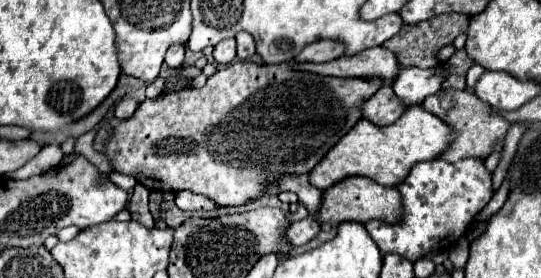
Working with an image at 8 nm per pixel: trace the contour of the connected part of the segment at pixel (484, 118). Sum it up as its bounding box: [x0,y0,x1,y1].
[422,89,510,163]

